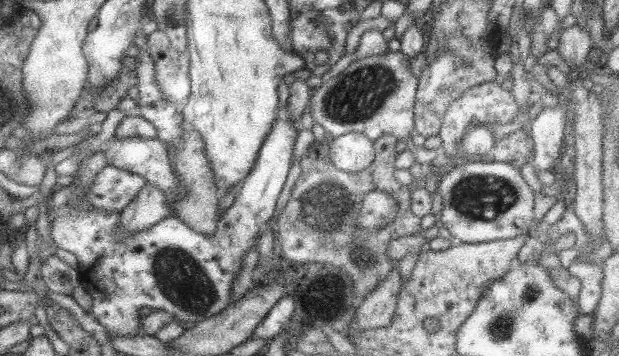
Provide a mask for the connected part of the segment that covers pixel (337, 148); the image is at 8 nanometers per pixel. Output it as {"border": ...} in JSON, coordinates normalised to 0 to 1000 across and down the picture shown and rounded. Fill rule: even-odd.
{"border":[[[585,371],[564,374],[538,388],[536,444],[551,475],[565,486],[580,486],[593,478],[606,449],[607,399]]]}

